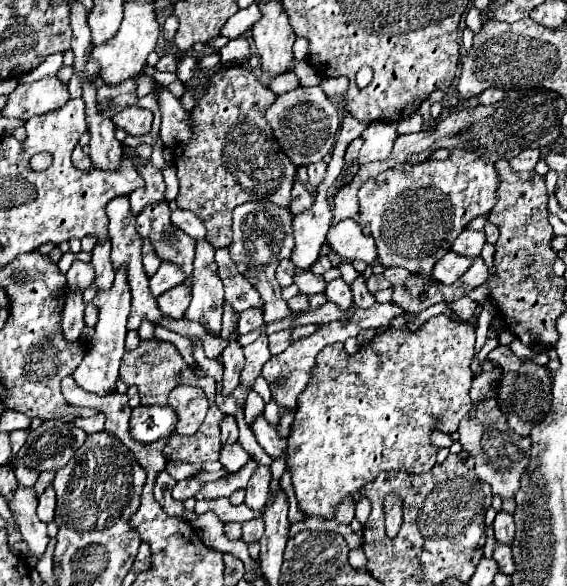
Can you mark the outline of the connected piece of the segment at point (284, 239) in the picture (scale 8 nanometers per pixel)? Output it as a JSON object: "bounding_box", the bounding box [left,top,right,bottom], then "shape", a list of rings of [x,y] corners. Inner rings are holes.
{"bounding_box":[229,202,293,322],"shape":[[[245,202],[233,210],[233,242],[229,244],[229,252],[237,270],[257,288],[263,300],[265,322],[279,322],[291,316],[287,302],[281,298],[281,286],[275,280],[275,268],[283,258],[291,256],[293,250],[293,234],[291,234],[293,216],[289,210],[281,206],[271,206],[267,202]]]}

